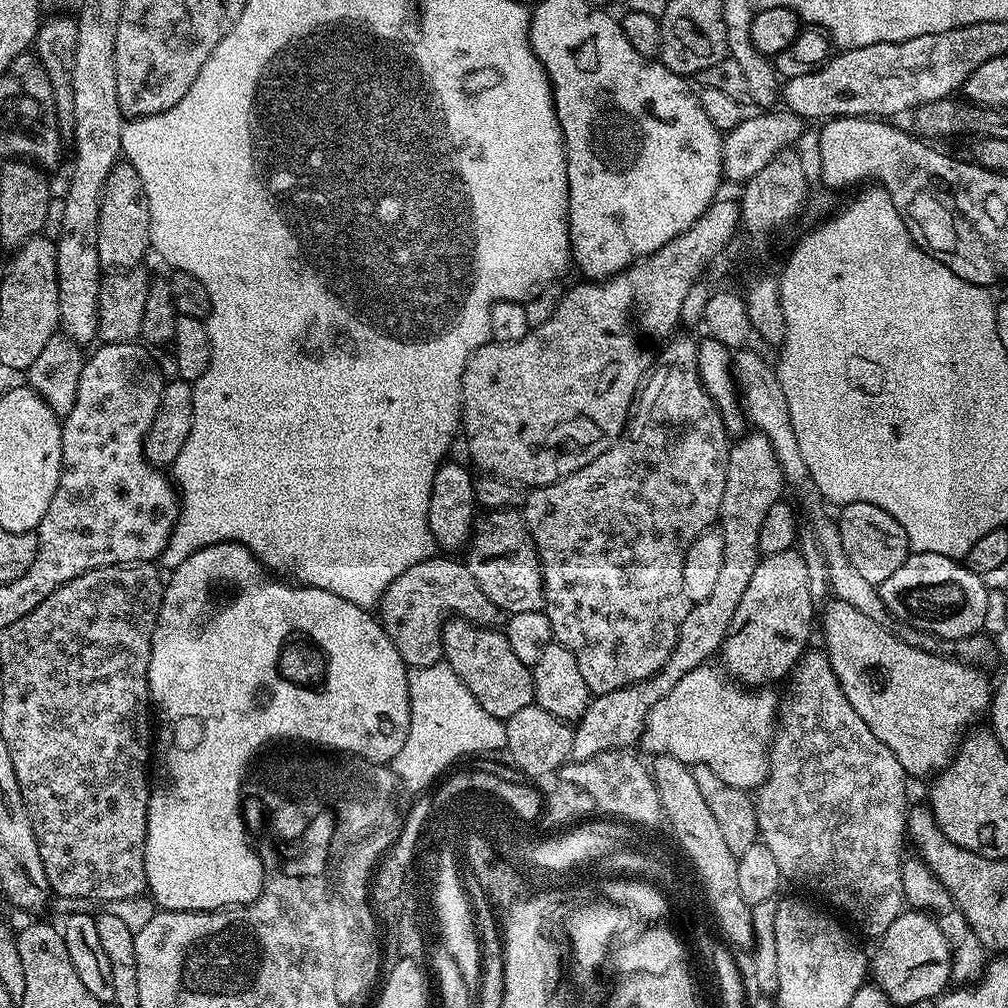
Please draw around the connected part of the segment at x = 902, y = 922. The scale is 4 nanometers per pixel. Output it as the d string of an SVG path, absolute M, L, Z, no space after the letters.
M905 910L879 937L876 956L870 960L870 976L893 1005L911 1006L923 1000L935 1001L952 980L952 947L942 934L940 921L924 910Z

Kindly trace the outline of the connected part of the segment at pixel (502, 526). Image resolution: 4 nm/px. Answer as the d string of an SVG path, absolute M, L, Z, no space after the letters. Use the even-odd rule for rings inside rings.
M497 508L477 515L466 545L466 563L474 582L486 590L486 598L501 613L539 612L544 607L544 579L540 555L528 532L523 515L512 508Z

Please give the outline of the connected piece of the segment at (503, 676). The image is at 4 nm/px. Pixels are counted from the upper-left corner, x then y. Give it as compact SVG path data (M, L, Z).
M449 619L444 626L443 659L462 678L466 690L478 698L482 706L494 718L507 722L511 716L518 714L527 704L533 703L532 670L523 664L510 650L510 642L503 631L496 626L471 624L469 620Z

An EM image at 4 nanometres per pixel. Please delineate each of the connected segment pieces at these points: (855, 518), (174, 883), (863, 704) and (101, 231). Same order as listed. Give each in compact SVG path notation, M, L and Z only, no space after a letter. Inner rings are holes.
M854 502L843 505L838 512L838 523L842 534L842 546L846 550L846 558L850 558L850 563L854 565L854 570L866 578L866 582L880 585L906 562L910 555L906 530L886 510L878 506L870 506L870 502Z
M224 540L220 544L208 544L202 550L190 554L182 566L167 573L162 602L152 635L150 658L148 659L148 695L154 705L154 716L160 719L160 729L154 732L154 779L148 794L148 821L146 822L146 846L144 847L144 865L146 866L146 892L156 903L157 909L166 912L216 912L220 908L235 908L252 904L264 889L262 874L264 867L260 856L254 854L253 841L248 840L249 829L240 817L242 799L240 788L245 787L240 771L244 760L248 760L250 750L255 750L271 736L305 736L308 740L317 740L320 748L333 748L336 754L347 754L371 764L387 765L395 760L406 734L410 730L410 698L408 697L407 664L402 662L394 642L386 634L379 619L369 609L354 606L330 590L279 584L267 576L265 565L261 564L245 544L233 544ZM215 584L215 596L208 600L208 591Z
M832 598L822 611L823 647L844 697L858 710L858 718L870 726L878 742L894 750L894 758L902 762L909 777L931 777L944 769L956 755L961 734L989 711L994 684L988 681L987 671L963 660L906 646L890 629L858 614L850 602Z
M117 162L104 182L98 214L96 245L101 265L108 270L127 270L143 265L144 255L152 248L148 199L138 178L138 170L127 162Z

